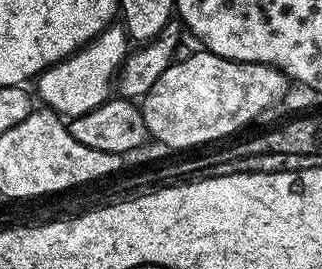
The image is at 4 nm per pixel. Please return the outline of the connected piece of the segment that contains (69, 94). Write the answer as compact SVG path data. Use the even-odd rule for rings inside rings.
M118 24L110 25L83 49L52 65L50 69L44 70L36 80L37 97L42 98L43 105L63 117L73 118L85 115L86 112L107 102L111 97L119 69L124 65L129 53L130 39L127 30Z

